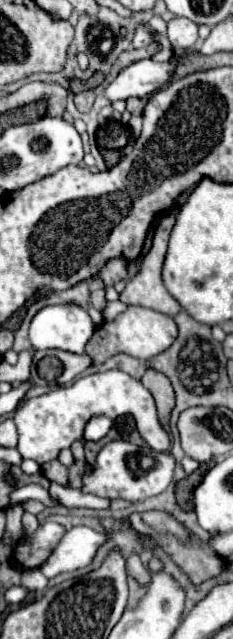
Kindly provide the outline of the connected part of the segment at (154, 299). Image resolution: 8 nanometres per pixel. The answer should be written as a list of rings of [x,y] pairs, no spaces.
[[[165,215],[157,223],[153,245],[149,253],[143,257],[139,273],[131,281],[127,281],[125,289],[119,293],[119,301],[123,301],[125,305],[149,307],[169,317],[175,317],[181,311],[179,303],[169,295],[169,291],[165,289],[161,281],[161,267],[165,259],[163,255],[167,251],[167,241],[169,241],[169,233],[173,225],[175,225],[173,215]]]

